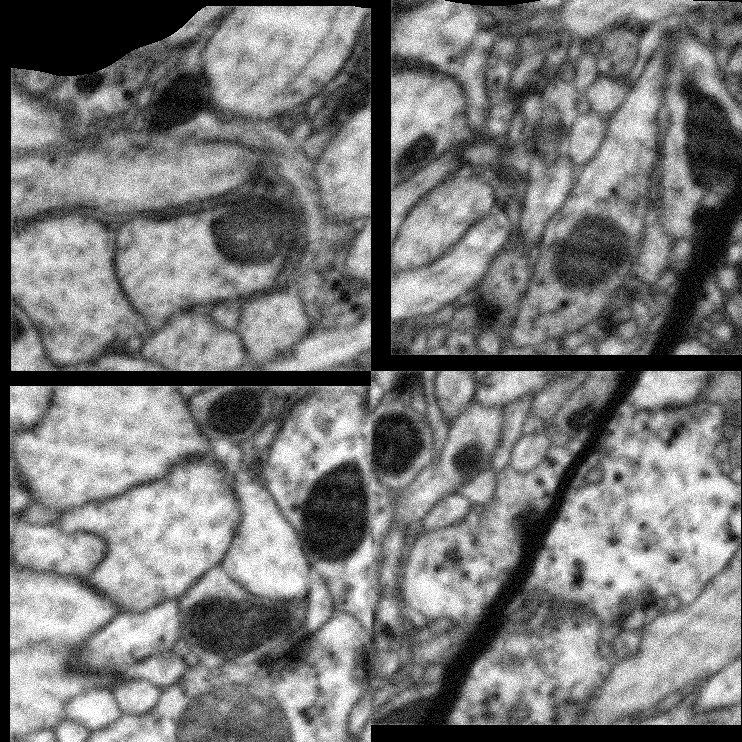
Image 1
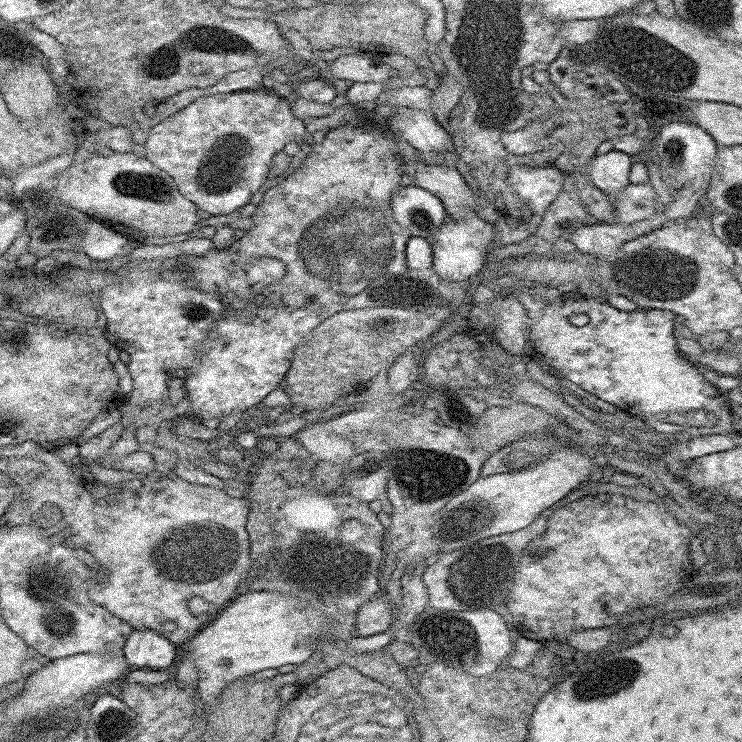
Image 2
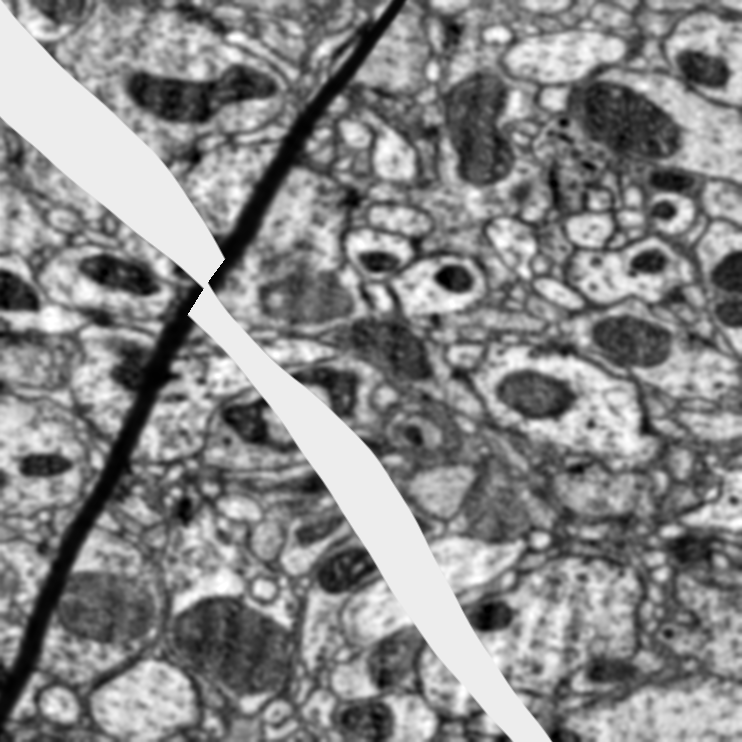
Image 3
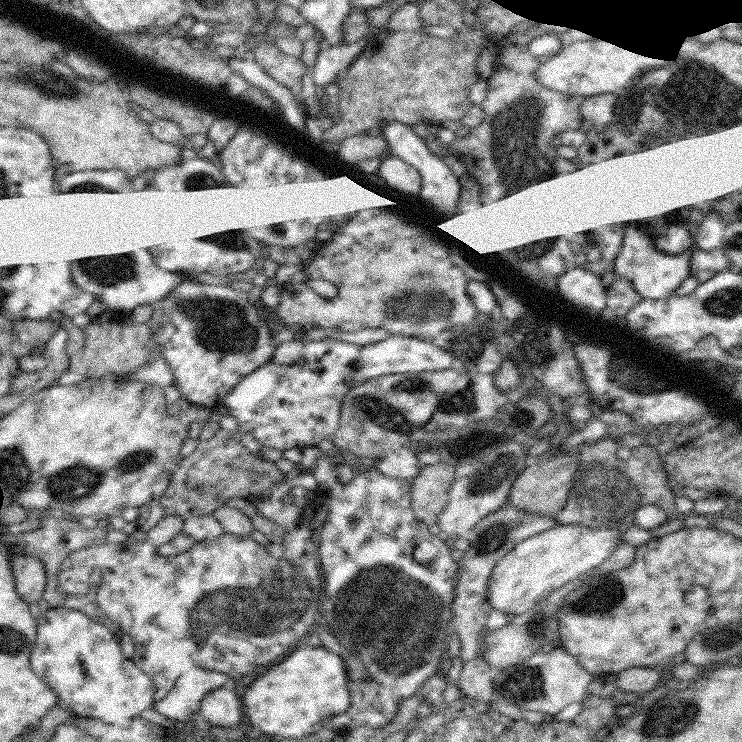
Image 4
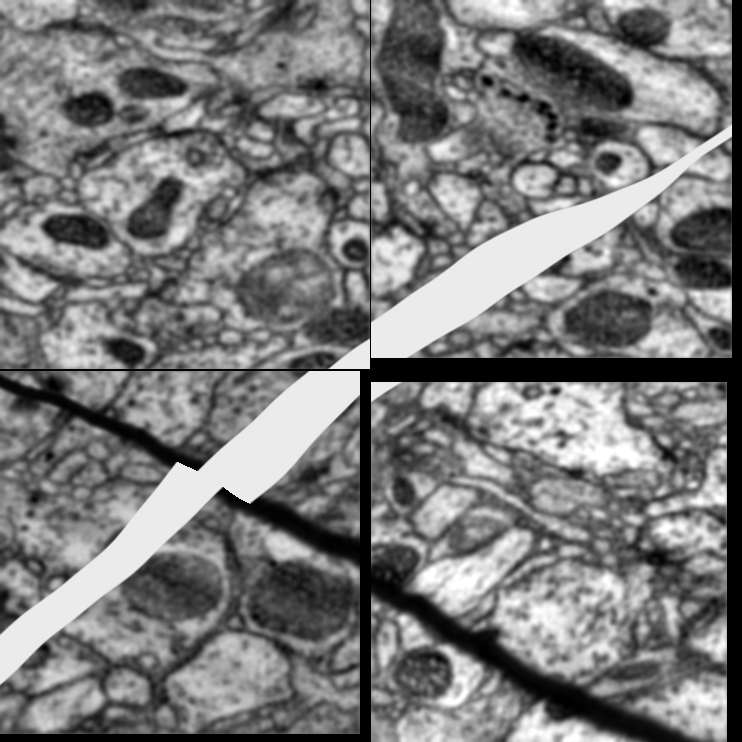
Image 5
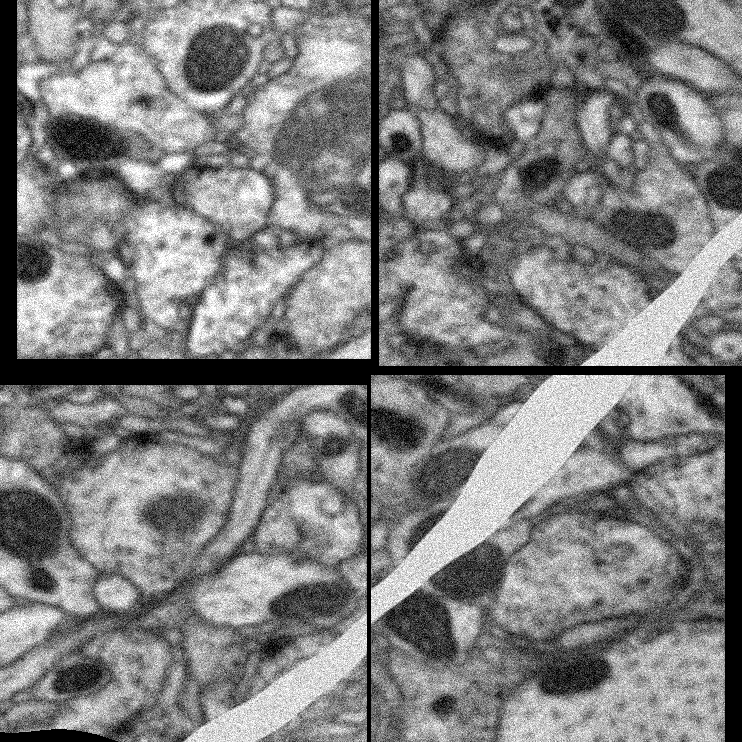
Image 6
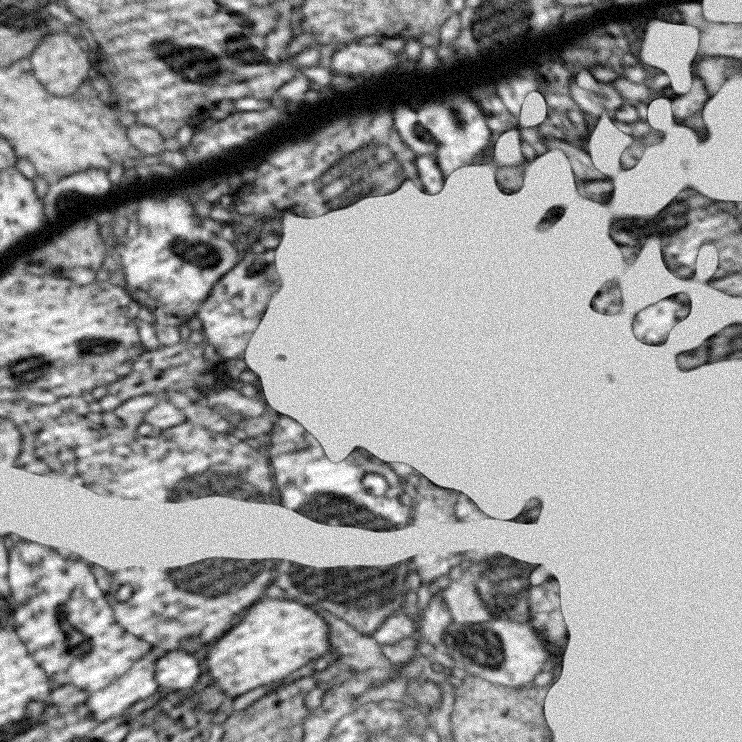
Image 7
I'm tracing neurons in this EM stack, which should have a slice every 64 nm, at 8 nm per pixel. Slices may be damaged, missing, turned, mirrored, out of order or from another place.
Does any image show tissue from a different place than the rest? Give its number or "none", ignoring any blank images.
1

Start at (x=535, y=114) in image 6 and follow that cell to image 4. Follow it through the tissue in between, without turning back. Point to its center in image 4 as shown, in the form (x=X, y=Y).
(x=585, y=295)

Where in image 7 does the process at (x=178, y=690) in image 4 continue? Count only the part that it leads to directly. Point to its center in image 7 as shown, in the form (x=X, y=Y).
(x=112, y=702)

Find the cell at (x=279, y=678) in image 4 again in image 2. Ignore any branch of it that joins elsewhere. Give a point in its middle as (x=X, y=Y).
(x=260, y=630)

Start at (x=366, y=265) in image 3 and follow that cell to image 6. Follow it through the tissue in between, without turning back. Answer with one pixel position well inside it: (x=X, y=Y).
(x=400, y=139)

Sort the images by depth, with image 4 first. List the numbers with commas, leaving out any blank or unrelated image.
4, 3, 7, 5, 2, 6

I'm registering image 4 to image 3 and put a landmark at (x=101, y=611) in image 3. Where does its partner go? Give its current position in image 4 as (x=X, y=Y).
(x=262, y=600)

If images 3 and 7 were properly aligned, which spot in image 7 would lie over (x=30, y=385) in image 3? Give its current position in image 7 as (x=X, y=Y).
(x=85, y=266)

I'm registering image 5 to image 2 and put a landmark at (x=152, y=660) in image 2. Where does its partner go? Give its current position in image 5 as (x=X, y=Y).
(x=131, y=696)

